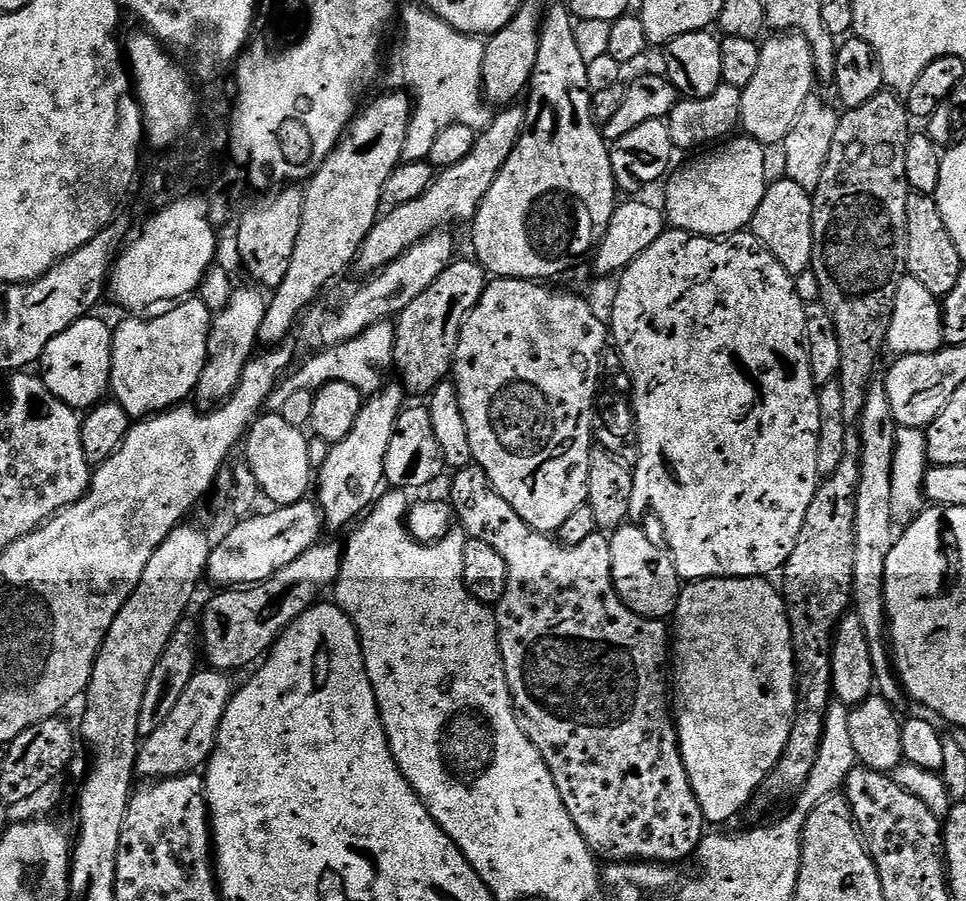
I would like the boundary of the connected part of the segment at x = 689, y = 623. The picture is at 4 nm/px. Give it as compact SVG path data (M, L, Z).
M729 578L727 580L697 580L689 583L687 587L681 591L680 601L676 604L676 611L674 613L674 621L676 620L676 628L674 624L674 668L676 664L676 676L674 672L674 719L676 722L676 731L680 738L680 753L684 759L684 765L686 766L686 774L690 778L690 786L694 790L694 794L698 798L698 806L702 806L702 814L705 821L709 825L712 824L724 824L731 816L736 816L743 810L747 804L756 795L756 789L759 788L763 780L770 774L770 770L778 762L778 758L782 758L782 750L786 746L788 741L788 735L790 734L790 726L793 724L793 714L796 712L796 667L795 660L793 658L792 648L792 635L789 630L789 620L787 616L787 608L784 604L783 595L775 588L768 584L770 583L764 578Z

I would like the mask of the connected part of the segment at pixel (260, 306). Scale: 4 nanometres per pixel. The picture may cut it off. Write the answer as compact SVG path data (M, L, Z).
M237 287L228 305L212 317L206 366L194 393L197 405L215 406L229 400L242 378L245 366L254 359L255 348L258 348L258 330L262 326L262 318L266 318L268 300L263 291L252 288Z

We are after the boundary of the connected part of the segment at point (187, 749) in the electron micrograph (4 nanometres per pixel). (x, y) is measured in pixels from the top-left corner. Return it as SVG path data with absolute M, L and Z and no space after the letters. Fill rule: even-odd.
M200 670L190 678L190 686L186 686L186 691L182 693L182 699L167 716L166 722L162 722L162 726L158 726L158 730L154 730L154 734L143 737L136 754L137 777L145 776L145 781L157 782L175 776L185 776L187 772L196 772L207 765L216 745L220 723L226 714L226 706L232 701L234 684L228 680L231 679L225 673L215 670Z

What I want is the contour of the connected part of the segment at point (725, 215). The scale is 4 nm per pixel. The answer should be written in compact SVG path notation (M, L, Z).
M740 134L703 154L697 155L700 157L690 161L681 172L673 171L667 177L668 189L664 192L664 202L662 202L667 223L673 229L690 232L694 236L723 238L733 236L735 232L745 231L751 225L754 210L758 210L770 183L768 160L764 157L764 152L766 152L765 145L753 140L751 136Z

